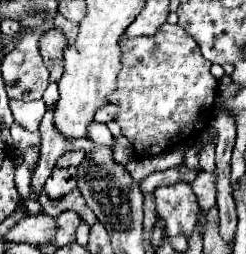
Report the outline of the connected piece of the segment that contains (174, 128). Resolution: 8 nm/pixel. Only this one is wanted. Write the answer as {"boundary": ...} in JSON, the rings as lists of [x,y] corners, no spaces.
{"boundary":[[[164,24],[152,38],[122,38],[122,70],[108,102],[118,106],[114,122],[132,144],[136,156],[156,156],[170,146],[198,138],[214,116],[218,80],[210,74],[210,62],[200,54],[194,38],[178,24]]]}

